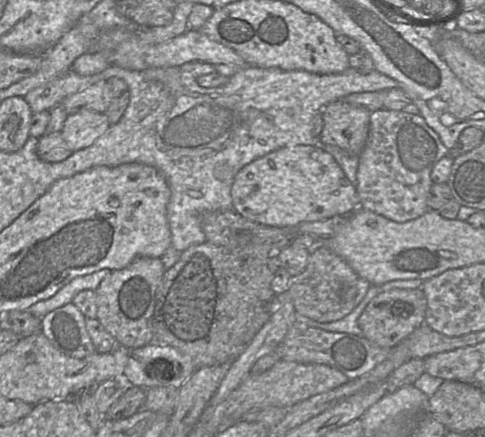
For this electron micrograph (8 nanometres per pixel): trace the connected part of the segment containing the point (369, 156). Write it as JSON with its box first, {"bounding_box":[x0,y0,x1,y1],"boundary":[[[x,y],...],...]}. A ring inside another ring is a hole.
{"bounding_box":[355,109,449,223],"boundary":[[[386,109],[371,112],[368,138],[359,155],[357,169],[355,187],[359,196],[359,207],[399,223],[422,216],[429,210],[427,199],[433,184],[431,171],[445,155],[449,155],[449,149],[442,143],[439,135],[427,125],[421,115],[408,114],[402,110]]]}

